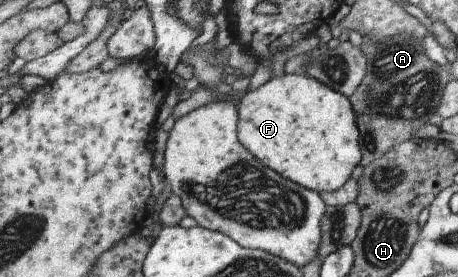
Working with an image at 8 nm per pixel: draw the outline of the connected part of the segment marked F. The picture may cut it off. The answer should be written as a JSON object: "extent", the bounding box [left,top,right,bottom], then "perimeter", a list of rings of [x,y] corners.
{"extent":[238,72,363,193],"perimeter":[[[284,72],[284,75],[268,80],[257,89],[247,91],[238,106],[240,143],[285,178],[308,189],[320,193],[342,189],[363,161],[359,122],[351,98],[306,73]]]}

